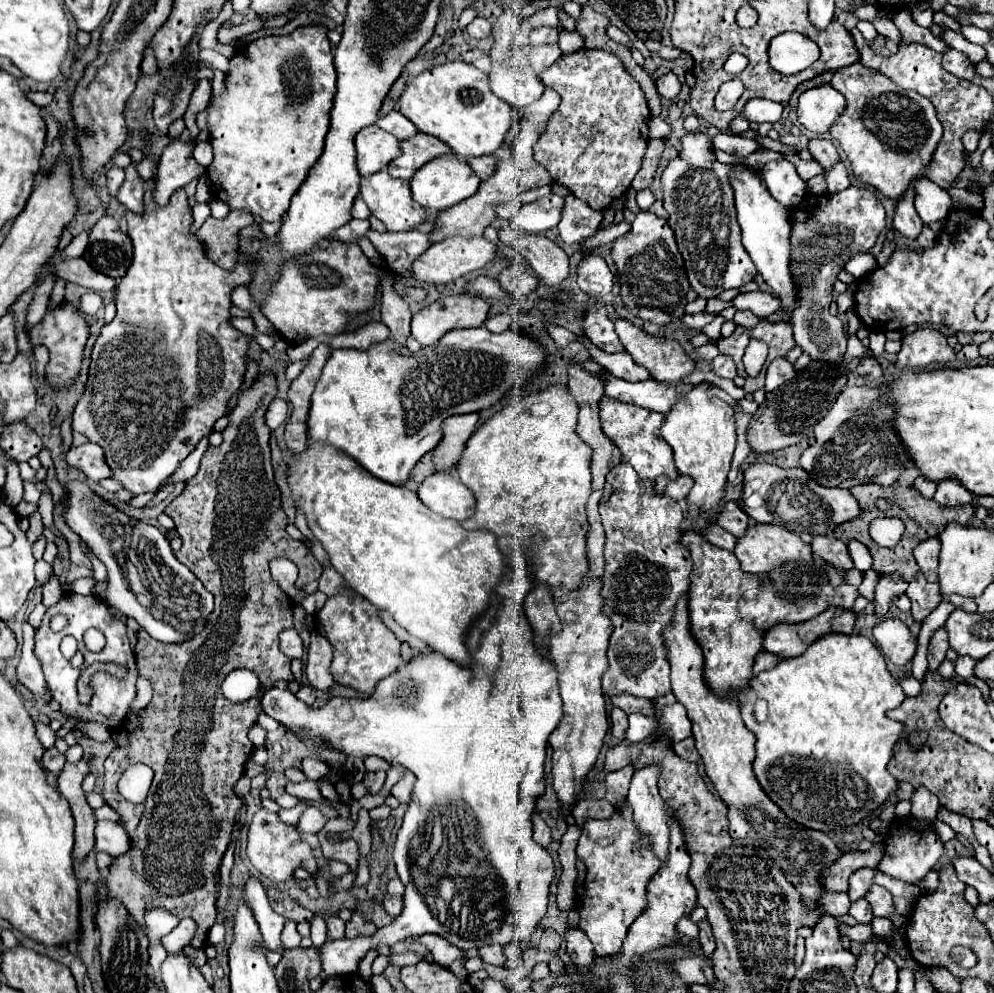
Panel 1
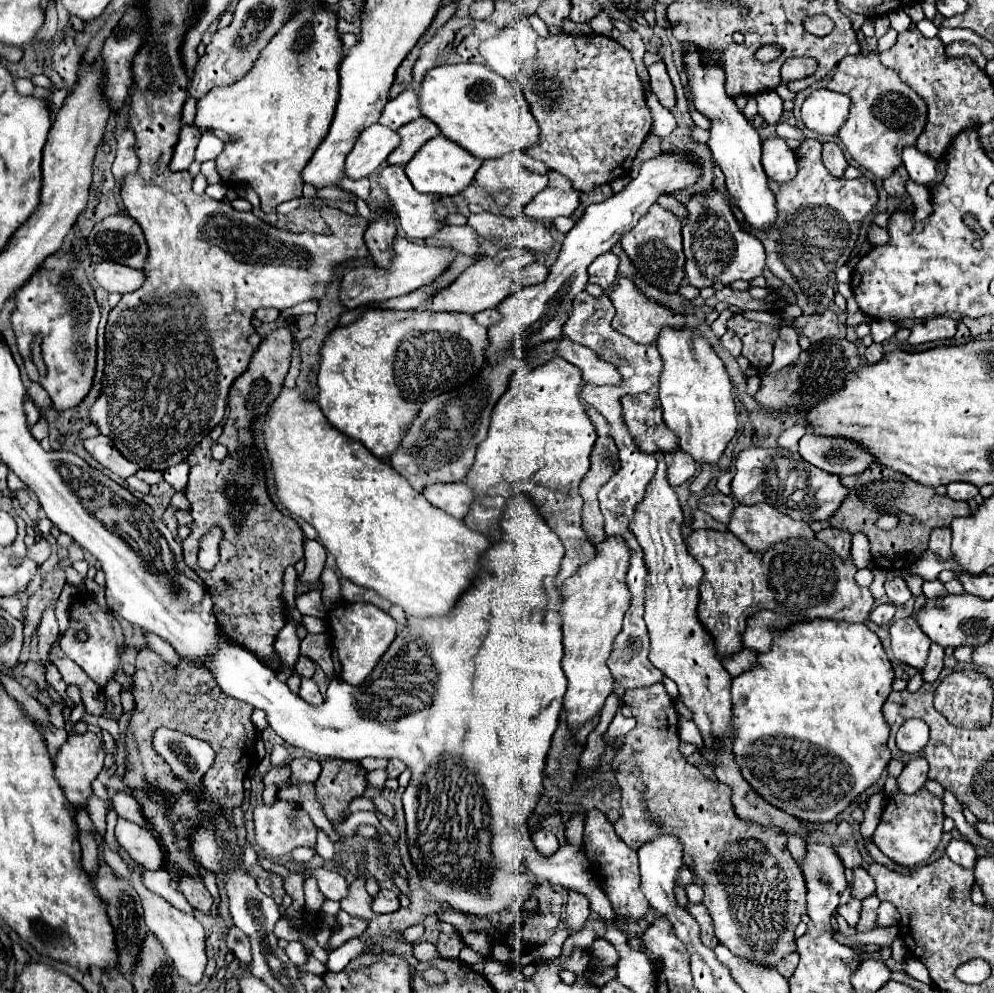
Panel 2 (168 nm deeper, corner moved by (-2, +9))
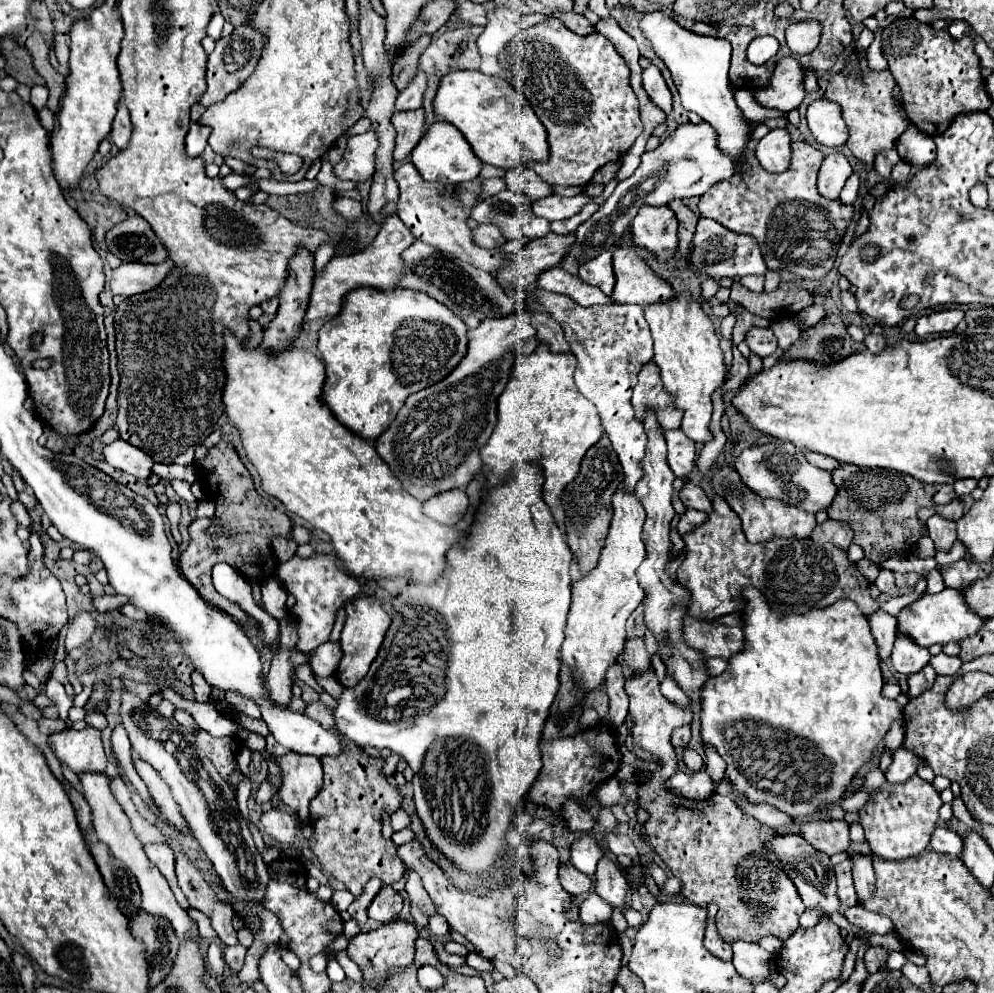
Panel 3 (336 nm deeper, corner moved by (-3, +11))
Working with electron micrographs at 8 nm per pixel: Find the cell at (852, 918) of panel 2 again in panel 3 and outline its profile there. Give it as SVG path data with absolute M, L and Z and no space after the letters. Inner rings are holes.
M858 905L850 907L844 915L846 915L846 919L848 919L852 925L860 927L860 929L866 931L866 933L886 935L886 933L890 933L890 931L894 929L894 927L892 927L892 921L890 921L888 917L876 915L876 913L870 913L870 911L864 911L864 909L858 907Z

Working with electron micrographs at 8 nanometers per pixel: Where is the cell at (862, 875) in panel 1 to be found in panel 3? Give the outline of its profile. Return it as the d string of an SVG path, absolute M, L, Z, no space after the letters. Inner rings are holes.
M812 819L800 825L800 835L818 851L826 855L848 851L848 823L832 819Z

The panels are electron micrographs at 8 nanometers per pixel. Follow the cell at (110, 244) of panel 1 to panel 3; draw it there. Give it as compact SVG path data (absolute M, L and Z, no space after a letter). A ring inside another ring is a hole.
M134 215L112 227L106 235L106 245L122 261L162 263L168 257L164 243L152 231L150 223L140 215Z

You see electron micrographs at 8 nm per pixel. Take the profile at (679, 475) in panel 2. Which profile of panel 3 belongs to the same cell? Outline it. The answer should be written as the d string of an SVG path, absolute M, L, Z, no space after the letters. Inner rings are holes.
M680 429L666 431L664 437L668 443L668 465L670 465L670 469L680 479L688 477L688 473L694 467L696 443L692 439L688 439Z

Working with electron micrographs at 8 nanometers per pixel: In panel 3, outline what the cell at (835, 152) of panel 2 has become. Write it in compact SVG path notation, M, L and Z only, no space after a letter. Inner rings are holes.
M842 153L828 155L820 167L818 193L826 199L838 199L838 195L850 175L852 175L852 167Z

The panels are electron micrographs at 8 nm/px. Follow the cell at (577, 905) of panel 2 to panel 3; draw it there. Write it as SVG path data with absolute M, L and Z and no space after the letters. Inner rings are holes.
M564 861L560 863L560 869L558 869L558 877L560 877L560 885L570 891L574 897L588 891L592 887L592 879L580 871L576 871L576 867L570 863L570 861Z

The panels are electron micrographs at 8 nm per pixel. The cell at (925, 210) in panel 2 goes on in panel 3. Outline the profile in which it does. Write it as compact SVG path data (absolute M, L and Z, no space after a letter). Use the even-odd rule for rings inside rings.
M898 161L894 167L892 167L892 175L890 179L894 183L906 183L910 179L910 165L906 161Z

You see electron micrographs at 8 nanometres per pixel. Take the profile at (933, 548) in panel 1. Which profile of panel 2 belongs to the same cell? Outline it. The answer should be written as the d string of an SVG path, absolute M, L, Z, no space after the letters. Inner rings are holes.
M943 527L943 529L935 529L931 533L931 539L929 539L929 549L941 559L941 561L947 561L951 559L951 529Z

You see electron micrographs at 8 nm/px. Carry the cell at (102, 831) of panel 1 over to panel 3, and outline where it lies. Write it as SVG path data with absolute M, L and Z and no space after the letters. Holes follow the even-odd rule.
M164 843L146 845L144 849L146 849L146 853L148 853L148 859L150 859L152 863L156 863L156 867L162 871L162 875L164 875L170 884L170 888L179 905L184 910L188 911L191 906L177 884L175 874L175 858L172 849L170 849L168 845L164 845Z

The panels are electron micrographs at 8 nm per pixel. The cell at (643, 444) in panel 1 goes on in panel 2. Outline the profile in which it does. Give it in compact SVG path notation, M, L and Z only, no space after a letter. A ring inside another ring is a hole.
M653 387L647 393L637 393L621 399L623 421L637 447L649 455L655 455L657 451L679 451L679 439L667 429L667 425L663 425L657 395L659 389Z

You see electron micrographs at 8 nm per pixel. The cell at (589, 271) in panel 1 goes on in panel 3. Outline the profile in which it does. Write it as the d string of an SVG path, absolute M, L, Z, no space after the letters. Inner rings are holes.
M604 251L598 257L586 261L578 269L578 277L590 285L600 287L606 295L614 291L614 271L612 271L612 251Z

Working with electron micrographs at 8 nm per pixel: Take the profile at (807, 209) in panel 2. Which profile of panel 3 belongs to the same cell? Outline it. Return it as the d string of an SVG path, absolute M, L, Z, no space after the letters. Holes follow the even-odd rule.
M804 141L792 143L790 167L784 173L766 173L760 167L758 159L754 155L754 149L748 147L740 155L740 161L734 163L734 175L726 181L716 183L710 191L706 191L700 197L700 203L698 203L700 215L718 221L720 225L724 225L726 229L730 229L734 233L748 233L748 235L756 237L768 269L774 269L774 271L786 269L802 279L820 279L832 269L838 245L840 245L840 241L846 233L846 227L854 215L852 205L840 205L838 201L828 201L828 199L820 197L817 190L817 177L823 159L823 153L810 147L808 143L804 143Z

